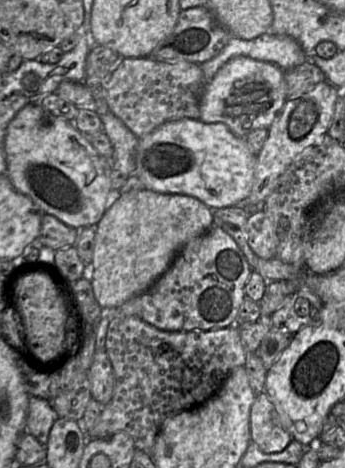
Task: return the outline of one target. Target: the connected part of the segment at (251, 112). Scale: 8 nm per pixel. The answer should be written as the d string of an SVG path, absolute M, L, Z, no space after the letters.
M238 56L225 63L206 85L200 99L200 117L204 123L224 123L230 131L240 137L259 128L268 129L287 101L284 71L269 62Z

